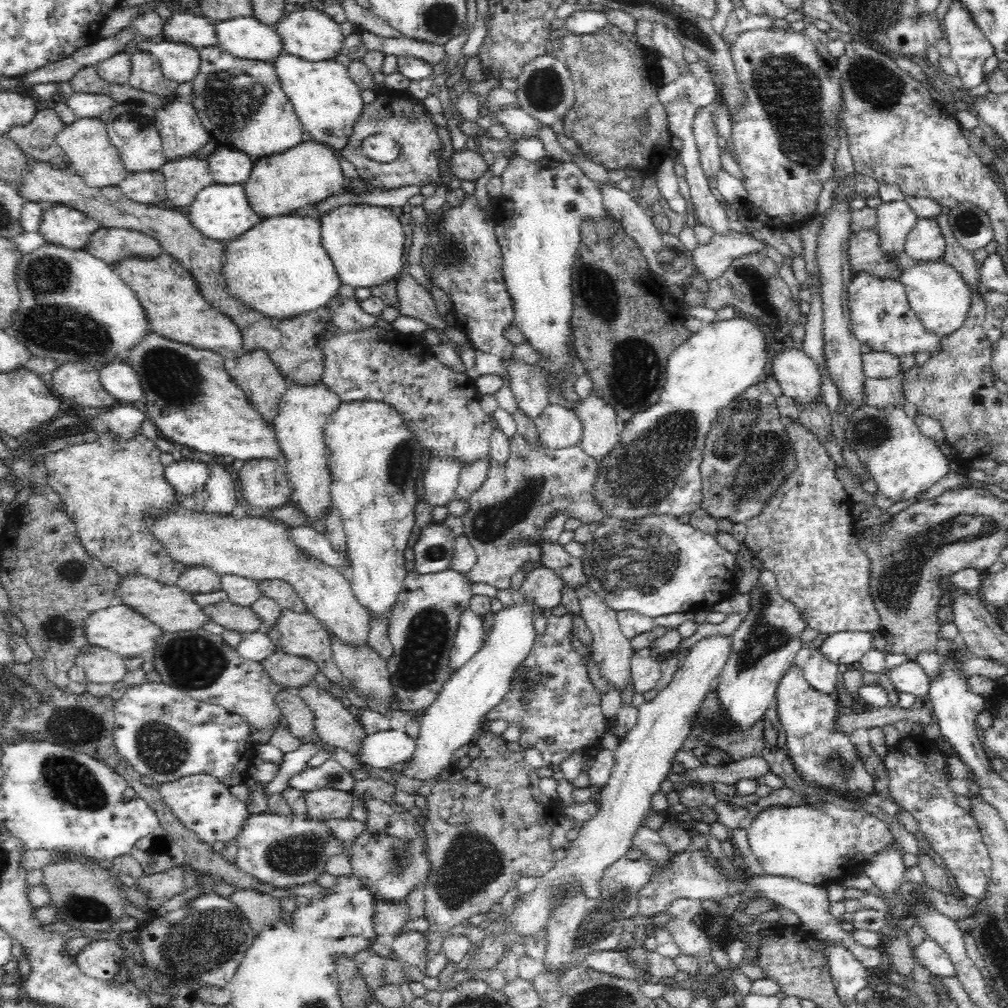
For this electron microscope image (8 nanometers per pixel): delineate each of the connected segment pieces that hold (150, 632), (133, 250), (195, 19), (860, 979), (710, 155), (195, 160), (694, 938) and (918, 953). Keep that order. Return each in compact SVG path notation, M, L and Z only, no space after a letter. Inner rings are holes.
M118 602L114 606L95 610L84 622L84 633L88 645L100 646L119 654L123 659L136 658L140 655L150 655L163 630L146 617L134 612L128 605Z
M103 227L94 232L85 251L109 265L128 258L157 258L165 253L156 238L136 230Z
M198 10L173 12L172 17L164 20L162 34L170 42L183 42L194 48L218 44L215 22L203 17Z
M826 941L824 952L828 959L831 979L842 1005L851 1003L859 990L872 984L869 970L858 962L854 953L840 943Z
M700 107L695 114L693 123L693 133L696 137L698 155L700 155L700 165L707 178L715 179L715 174L720 165L720 147L718 147L718 131L712 121L712 112L708 107Z
M198 156L167 160L160 172L165 178L166 203L171 207L192 205L197 194L213 184L208 161Z
M687 898L674 901L667 910L671 918L664 927L670 931L682 955L688 954L688 956L700 958L700 977L712 982L714 978L722 976L722 970L710 955L710 937L694 923L696 915L702 913L701 903L701 900Z
M928 937L915 948L915 957L932 977L955 978L957 973L949 954L934 939Z

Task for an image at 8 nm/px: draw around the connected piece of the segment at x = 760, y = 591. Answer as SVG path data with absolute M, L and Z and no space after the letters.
M763 569L755 586L749 591L750 611L732 634L731 651L715 683L720 710L742 732L765 721L764 714L774 703L783 674L792 666L796 652L802 648L800 635L808 625L800 609L782 597L776 575Z

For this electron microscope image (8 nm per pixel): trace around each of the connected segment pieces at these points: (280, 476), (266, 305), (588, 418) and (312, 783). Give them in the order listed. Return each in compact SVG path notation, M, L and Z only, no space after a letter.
M250 459L237 472L242 496L254 511L269 511L290 503L291 483L283 461Z
M265 218L225 246L223 272L230 295L267 317L282 320L326 307L343 284L322 245L319 218Z
M596 392L584 398L572 411L582 421L581 447L588 456L598 462L614 450L624 422L613 406Z
M331 756L318 768L307 767L288 779L290 788L305 793L323 788L338 789L350 793L354 783L354 776L351 776L349 770L340 766Z

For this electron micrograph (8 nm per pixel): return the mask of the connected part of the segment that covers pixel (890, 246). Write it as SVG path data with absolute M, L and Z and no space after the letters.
M904 199L900 202L882 202L875 210L878 224L874 229L880 236L882 249L905 269L909 264L905 255L905 244L908 234L919 220L918 216Z

